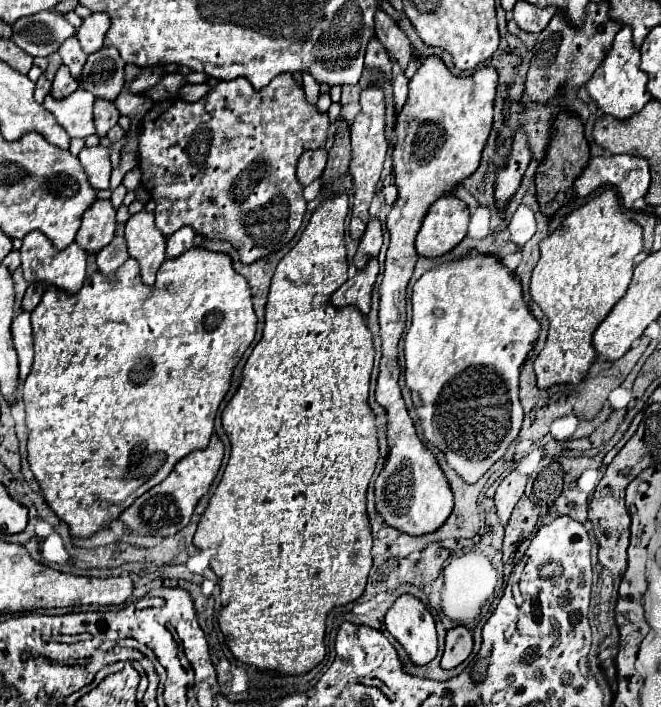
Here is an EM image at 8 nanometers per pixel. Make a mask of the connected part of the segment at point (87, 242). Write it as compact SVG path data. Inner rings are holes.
M96 200L94 206L84 214L82 226L76 236L76 244L92 254L108 246L114 238L114 228L116 228L114 214L116 210L112 210L110 200Z

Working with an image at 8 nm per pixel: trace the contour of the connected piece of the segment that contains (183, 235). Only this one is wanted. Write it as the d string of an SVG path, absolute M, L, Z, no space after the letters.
M190 226L180 228L178 232L174 232L172 236L168 236L168 248L166 248L166 256L168 258L176 258L182 256L182 252L186 252L188 248L194 246L194 230Z

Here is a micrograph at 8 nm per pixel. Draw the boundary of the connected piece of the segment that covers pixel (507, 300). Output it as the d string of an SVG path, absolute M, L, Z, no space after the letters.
M482 254L466 256L422 274L412 288L412 306L412 326L404 346L406 386L412 392L424 438L444 452L446 462L464 482L476 482L504 456L522 428L518 378L542 326L522 298L520 280L498 258Z

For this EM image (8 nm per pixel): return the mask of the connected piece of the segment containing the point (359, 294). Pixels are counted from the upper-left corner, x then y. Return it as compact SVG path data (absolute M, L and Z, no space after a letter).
M370 260L364 270L358 270L352 280L348 280L340 290L332 294L332 306L344 308L344 306L356 306L364 316L370 312L372 302L372 288L376 284L378 276L378 260Z

